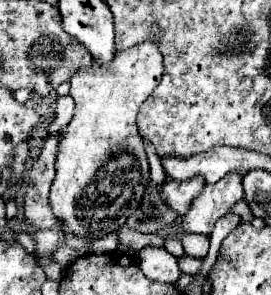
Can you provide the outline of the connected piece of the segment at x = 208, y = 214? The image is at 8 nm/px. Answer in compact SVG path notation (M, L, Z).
M226 177L214 185L204 185L202 193L190 203L186 215L180 217L180 227L186 233L210 235L214 223L228 215L242 197L242 177Z

